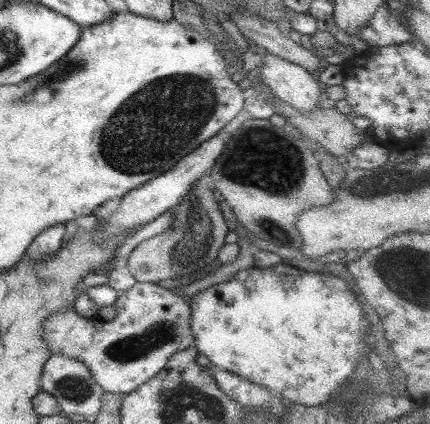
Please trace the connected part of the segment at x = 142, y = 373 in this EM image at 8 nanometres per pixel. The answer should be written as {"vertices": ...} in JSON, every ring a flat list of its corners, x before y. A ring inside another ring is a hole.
{"vertices":[[135,282,131,288,116,295,116,314,111,320,98,321,79,316,73,306,48,314,42,322,44,341,50,351,65,357,75,357,84,362,95,382,108,393,126,395,155,376,166,364,171,354,194,346,190,327,190,306,180,296,151,282]]}

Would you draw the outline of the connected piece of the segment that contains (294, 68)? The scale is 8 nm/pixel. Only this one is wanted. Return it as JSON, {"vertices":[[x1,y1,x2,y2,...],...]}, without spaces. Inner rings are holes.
{"vertices":[[268,52,259,66,258,80,269,87,278,100,299,112,320,108,319,94,324,86,315,74]]}

